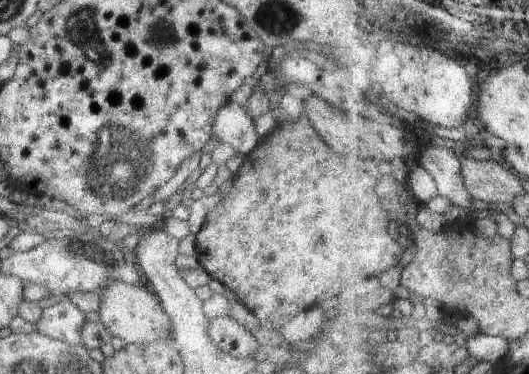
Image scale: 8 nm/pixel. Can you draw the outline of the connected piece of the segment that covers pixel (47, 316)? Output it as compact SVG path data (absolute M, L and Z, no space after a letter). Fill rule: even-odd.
M62 301L49 308L44 308L42 315L34 324L34 331L58 341L66 341L70 345L82 345L80 329L86 323L86 315L70 301Z

